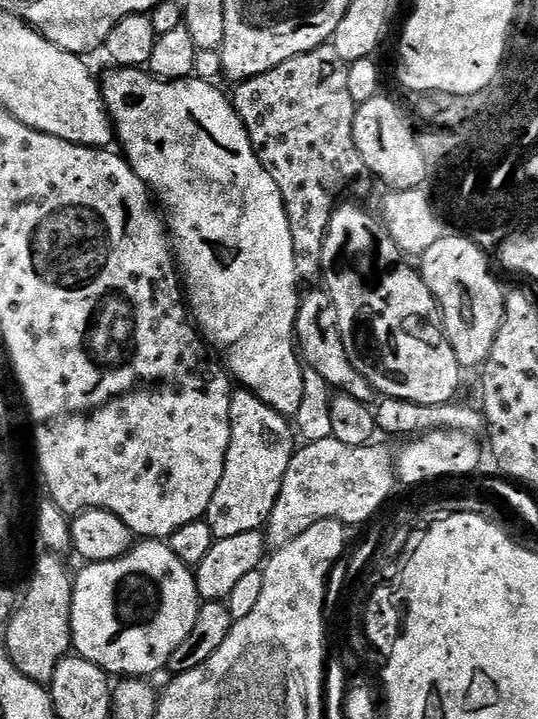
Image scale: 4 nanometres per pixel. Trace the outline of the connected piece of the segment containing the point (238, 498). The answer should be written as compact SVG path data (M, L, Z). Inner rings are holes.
M233 391L230 402L230 446L226 450L224 477L222 482L218 482L218 490L214 490L214 498L210 498L206 513L210 530L214 530L217 540L234 538L234 534L258 532L267 525L270 510L274 510L274 502L278 502L278 494L282 490L282 478L297 447L298 440L289 417L283 416L250 391Z

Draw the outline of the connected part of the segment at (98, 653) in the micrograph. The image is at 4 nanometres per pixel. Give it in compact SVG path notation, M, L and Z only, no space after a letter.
M141 539L133 543L132 549L122 558L111 560L110 562L98 562L97 564L85 563L84 569L75 573L72 581L72 605L70 606L70 630L72 631L72 647L75 655L86 658L94 662L104 672L111 674L116 678L152 678L155 672L164 672L170 662L170 654L182 646L182 641L194 630L194 622L198 618L198 610L201 606L200 595L196 589L196 578L193 569L186 567L174 554L168 549L167 543L163 540Z

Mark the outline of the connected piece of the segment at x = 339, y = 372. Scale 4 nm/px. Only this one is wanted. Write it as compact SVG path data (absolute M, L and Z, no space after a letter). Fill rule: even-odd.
M327 290L319 291L305 291L300 298L294 337L299 355L303 363L316 370L332 390L355 400L371 401L371 396L374 396L372 383L362 374L358 374L358 370L354 370L354 362L350 362L350 354L346 354L342 322L338 318L338 310L332 301L332 294Z

